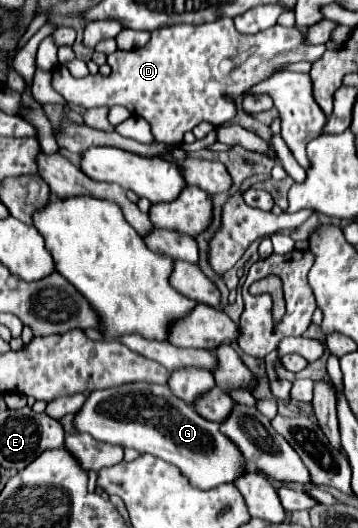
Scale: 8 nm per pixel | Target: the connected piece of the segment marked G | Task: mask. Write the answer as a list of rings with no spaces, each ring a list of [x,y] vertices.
[[[141,381],[93,391],[73,415],[73,429],[109,445],[151,453],[175,465],[189,485],[197,489],[233,483],[247,473],[247,461],[241,449],[219,431],[219,423],[203,419],[193,407],[181,403],[167,385]]]

